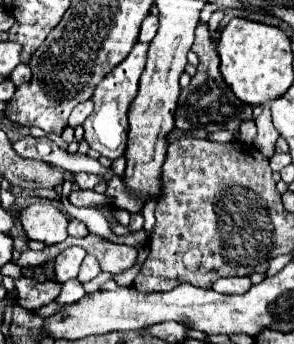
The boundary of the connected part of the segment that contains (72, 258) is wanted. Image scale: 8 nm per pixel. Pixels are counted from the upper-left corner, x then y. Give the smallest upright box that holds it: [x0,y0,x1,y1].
[55,246,85,282]

